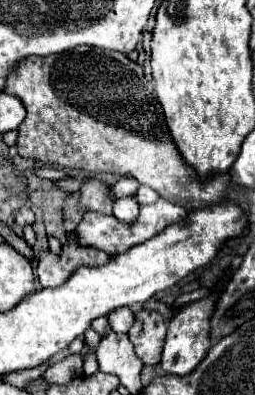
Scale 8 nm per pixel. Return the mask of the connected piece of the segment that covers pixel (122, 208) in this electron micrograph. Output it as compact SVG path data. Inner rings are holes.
M124 197L124 199L118 199L114 203L114 217L132 225L136 219L138 219L138 205L134 201L134 197Z

